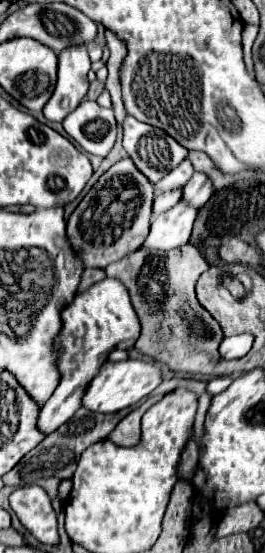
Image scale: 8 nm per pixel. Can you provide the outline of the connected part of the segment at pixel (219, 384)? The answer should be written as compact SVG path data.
M225 376L225 378L211 378L211 380L207 382L207 392L209 392L209 394L219 394L219 392L223 392L223 390L231 384L231 380L233 380L233 378L227 378L227 376Z

